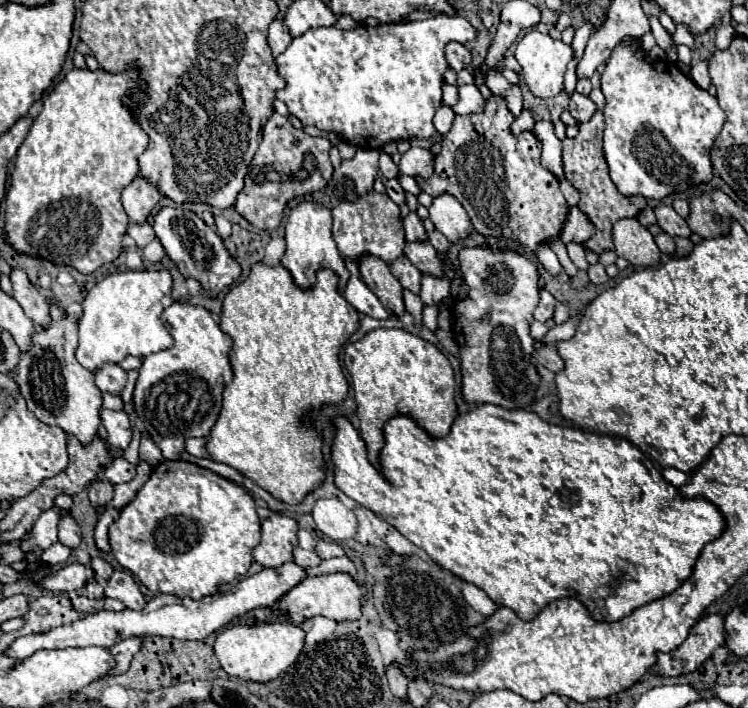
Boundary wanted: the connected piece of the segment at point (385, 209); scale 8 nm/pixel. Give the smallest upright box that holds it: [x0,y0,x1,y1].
[332,191,406,263]

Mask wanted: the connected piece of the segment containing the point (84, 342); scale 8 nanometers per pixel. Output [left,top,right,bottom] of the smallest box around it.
[76,269,174,371]

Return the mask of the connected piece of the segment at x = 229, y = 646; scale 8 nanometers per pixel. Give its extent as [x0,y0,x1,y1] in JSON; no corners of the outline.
[214,621,304,683]

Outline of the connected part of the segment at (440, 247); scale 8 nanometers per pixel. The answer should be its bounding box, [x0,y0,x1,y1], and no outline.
[428,229,450,251]

